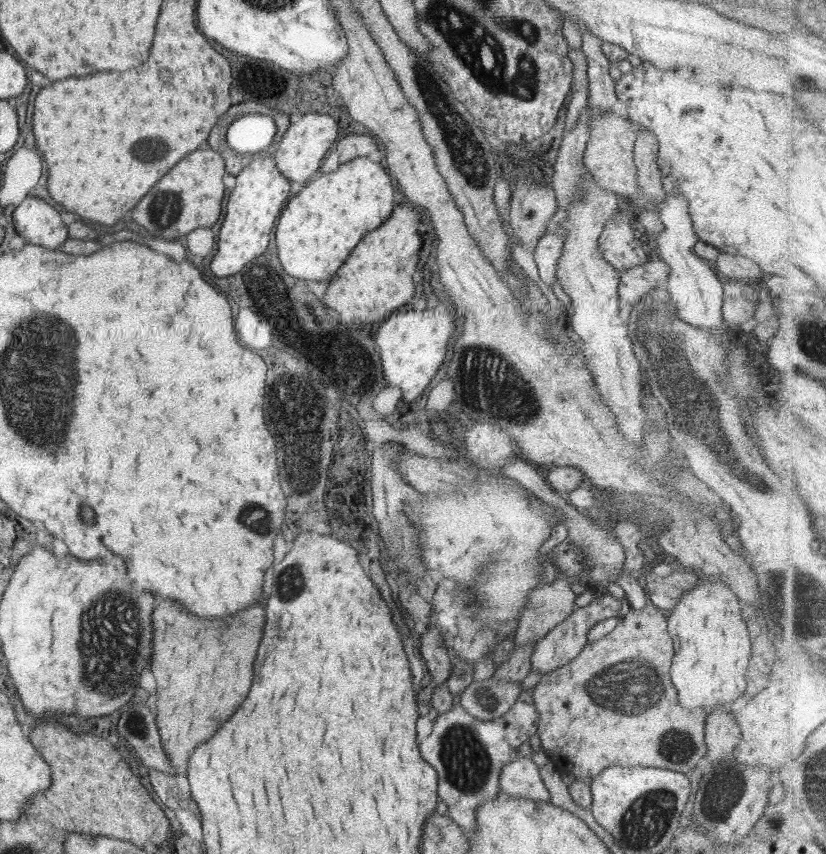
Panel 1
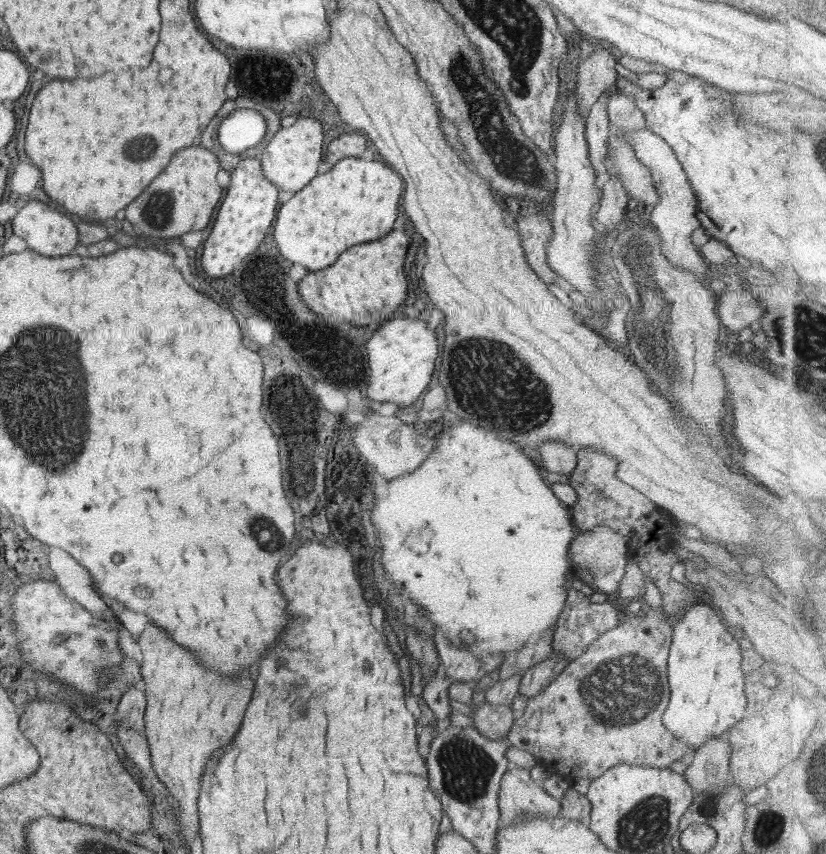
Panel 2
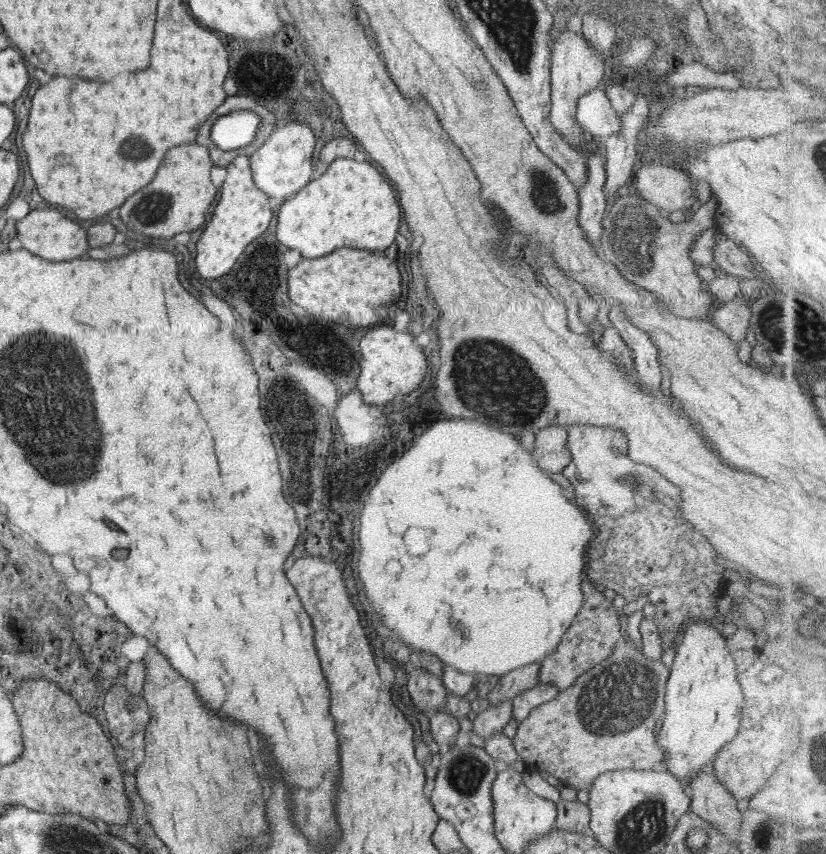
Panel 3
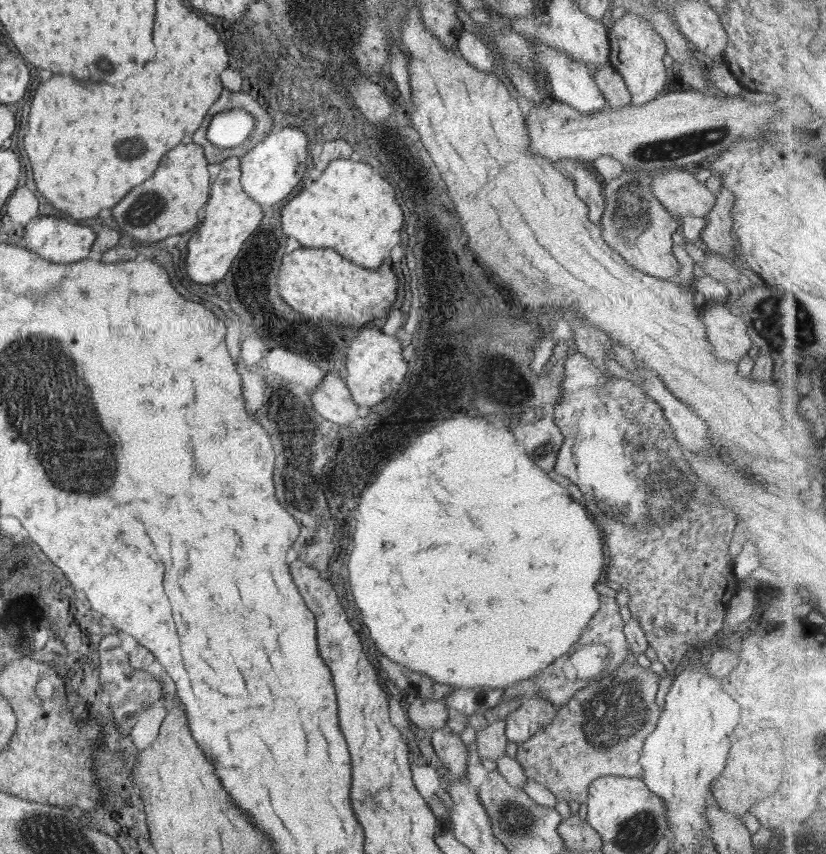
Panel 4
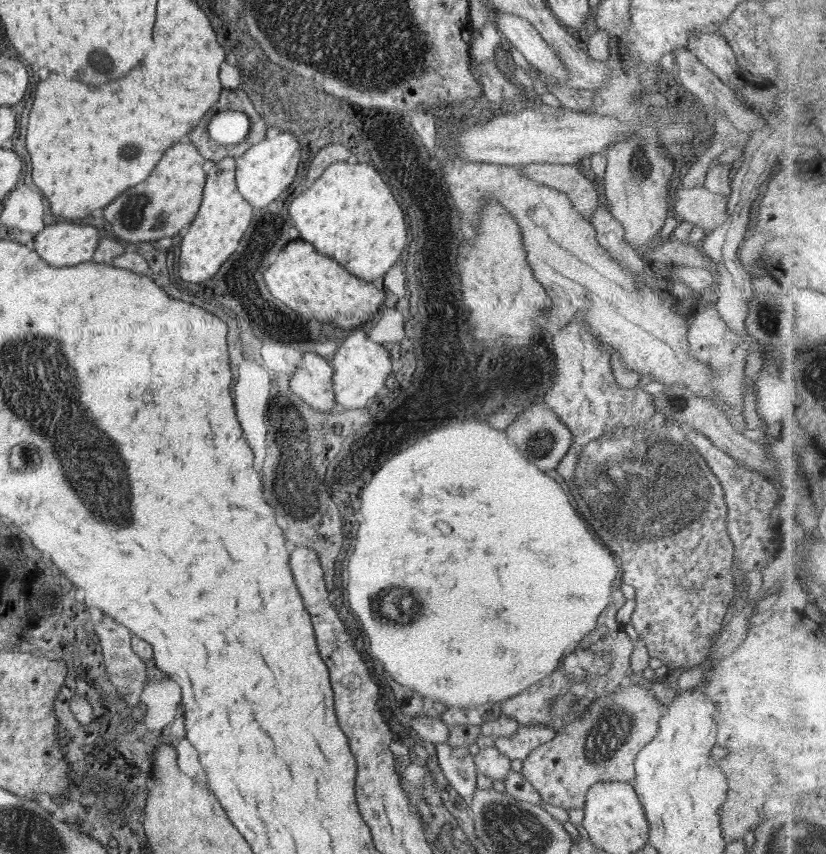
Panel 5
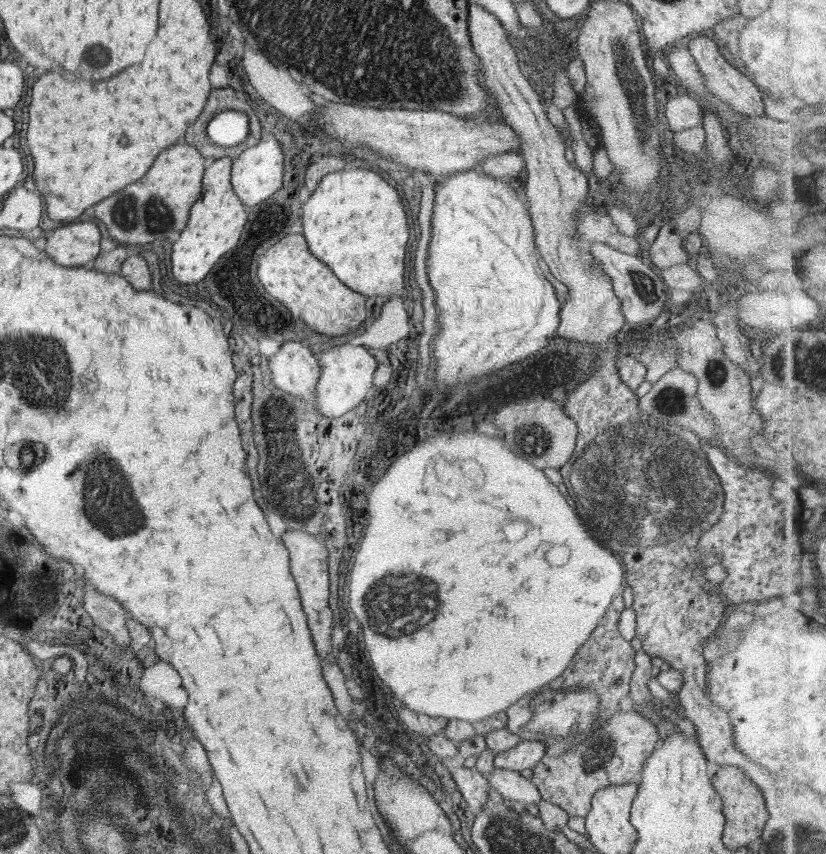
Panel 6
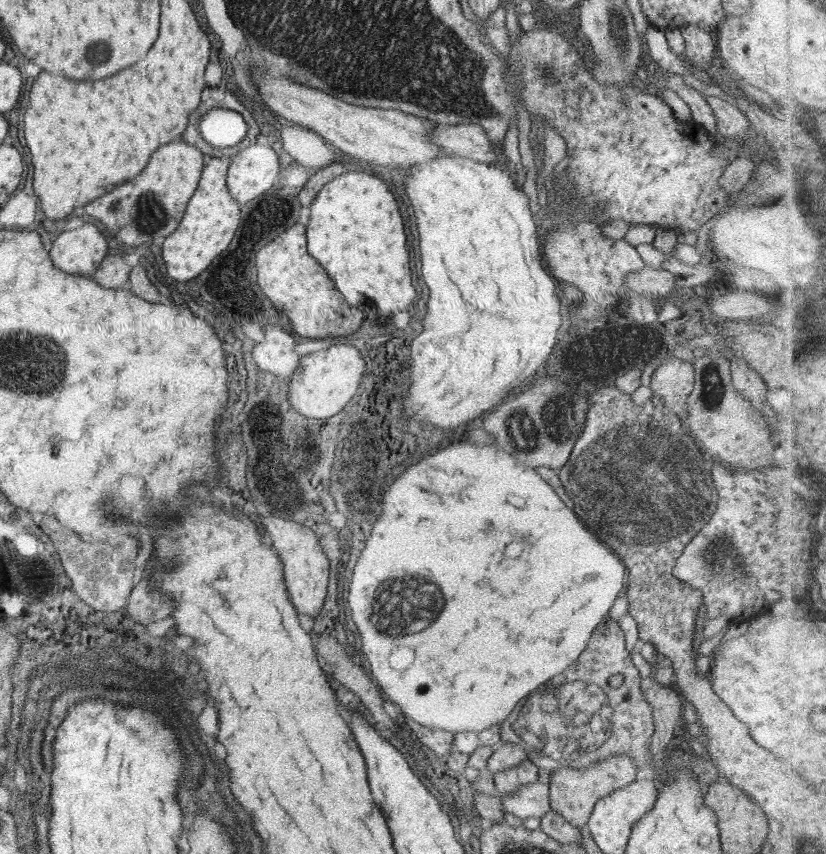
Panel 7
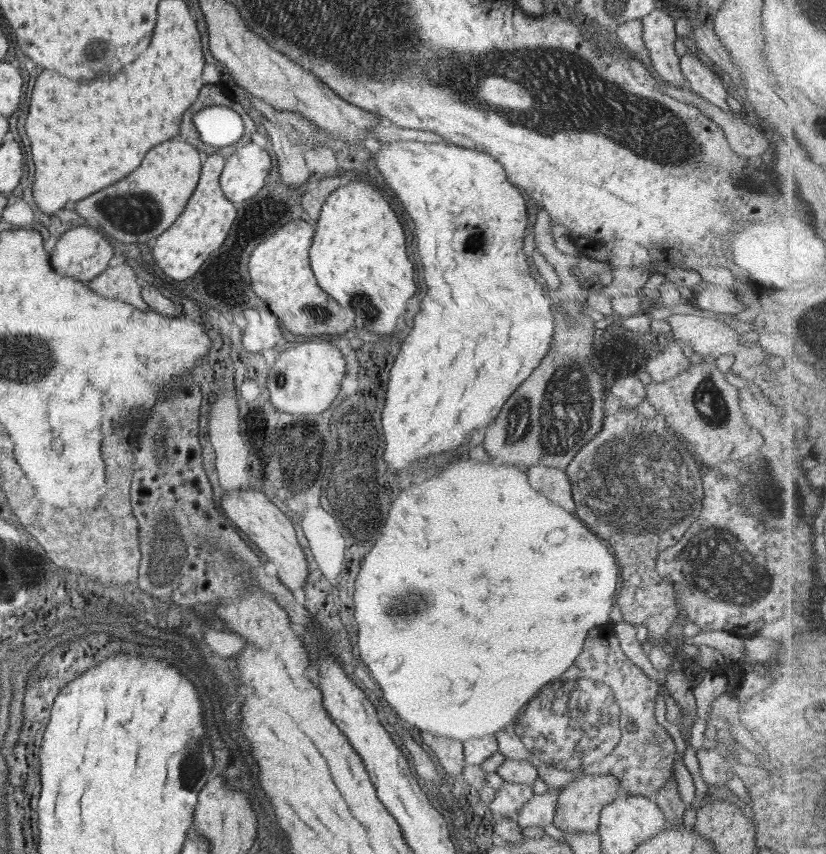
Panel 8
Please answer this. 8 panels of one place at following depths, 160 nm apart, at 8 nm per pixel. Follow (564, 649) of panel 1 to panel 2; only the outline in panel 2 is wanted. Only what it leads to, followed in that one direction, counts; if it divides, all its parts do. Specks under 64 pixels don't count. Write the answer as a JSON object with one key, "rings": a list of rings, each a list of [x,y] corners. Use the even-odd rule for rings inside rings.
{"rings":[[[551,650],[545,660],[521,672],[517,693],[523,694],[527,699],[535,696],[567,663],[563,657],[558,657],[556,652]]]}

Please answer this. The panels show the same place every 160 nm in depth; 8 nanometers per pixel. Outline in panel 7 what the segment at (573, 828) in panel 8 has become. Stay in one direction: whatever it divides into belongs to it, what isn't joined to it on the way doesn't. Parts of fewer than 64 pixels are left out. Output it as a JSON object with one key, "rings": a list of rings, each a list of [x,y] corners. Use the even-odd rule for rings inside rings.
{"rings":[[[629,755],[606,756],[603,760],[582,769],[558,769],[551,773],[548,781],[550,809],[574,827],[584,827],[596,800],[631,784],[635,780],[636,771],[636,762]]]}

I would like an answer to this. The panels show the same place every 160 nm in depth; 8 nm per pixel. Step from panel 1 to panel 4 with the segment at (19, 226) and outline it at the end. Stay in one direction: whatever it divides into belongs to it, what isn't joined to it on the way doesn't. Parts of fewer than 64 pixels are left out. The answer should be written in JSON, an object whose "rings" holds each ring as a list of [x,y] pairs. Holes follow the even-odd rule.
{"rings":[[[42,216],[35,222],[29,222],[20,229],[19,236],[24,239],[25,248],[29,252],[37,253],[43,260],[52,263],[67,264],[83,260],[90,251],[95,240],[95,228],[78,223],[71,223],[65,219]]]}

